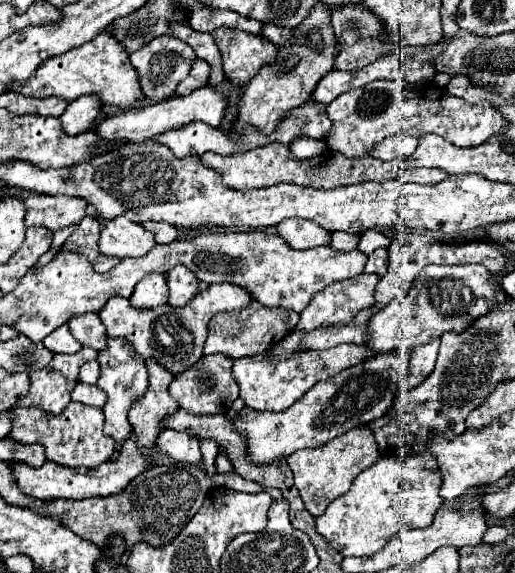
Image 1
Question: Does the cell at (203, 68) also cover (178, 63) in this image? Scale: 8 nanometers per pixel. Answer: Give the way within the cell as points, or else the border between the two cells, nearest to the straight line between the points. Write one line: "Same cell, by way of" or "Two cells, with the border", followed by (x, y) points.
Two cells, with the border (175, 95), (178, 84), (184, 78), (186, 78), (186, 76), (188, 76), (188, 74), (190, 73), (191, 65), (197, 57)

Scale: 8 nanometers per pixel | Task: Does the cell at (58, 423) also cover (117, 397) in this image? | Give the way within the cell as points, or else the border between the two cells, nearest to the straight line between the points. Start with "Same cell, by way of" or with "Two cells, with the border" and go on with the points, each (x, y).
Two cells, with the border (102, 409), (102, 412), (105, 416), (103, 432), (106, 436), (111, 436), (111, 438), (114, 438), (115, 442), (117, 442), (118, 445)

